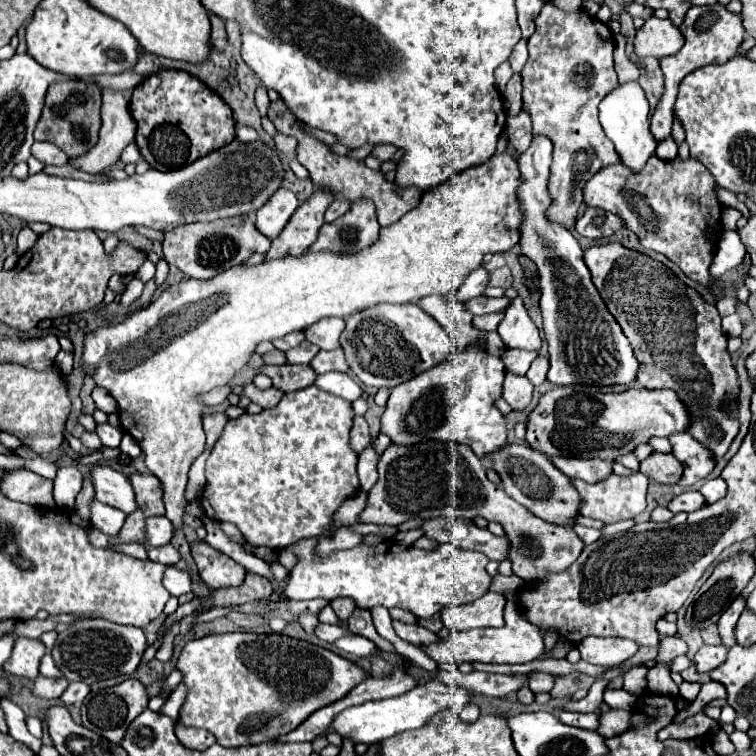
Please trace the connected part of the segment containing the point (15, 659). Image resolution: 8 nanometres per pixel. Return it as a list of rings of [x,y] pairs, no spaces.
[[[18,637],[12,657],[4,663],[2,669],[10,675],[34,681],[38,677],[38,665],[40,665],[40,659],[44,653],[46,653],[46,647],[42,645],[40,639]]]

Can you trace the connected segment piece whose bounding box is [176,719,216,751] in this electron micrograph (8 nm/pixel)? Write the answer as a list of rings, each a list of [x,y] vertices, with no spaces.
[[[180,719],[176,721],[176,735],[178,735],[178,739],[180,739],[180,743],[182,743],[184,747],[198,749],[198,751],[204,751],[204,749],[208,749],[210,745],[216,743],[216,739],[214,739],[210,733],[206,733],[204,729],[184,727],[184,725],[180,723]]]

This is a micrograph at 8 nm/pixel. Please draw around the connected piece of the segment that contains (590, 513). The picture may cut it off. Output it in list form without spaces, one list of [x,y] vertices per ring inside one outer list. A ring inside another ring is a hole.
[[[634,473],[630,477],[610,475],[606,481],[600,481],[600,483],[594,483],[594,485],[584,483],[580,479],[574,479],[572,485],[580,493],[580,515],[598,519],[604,525],[618,523],[618,521],[626,521],[626,519],[634,519],[638,513],[642,513],[646,509],[648,477],[644,477],[642,473]]]

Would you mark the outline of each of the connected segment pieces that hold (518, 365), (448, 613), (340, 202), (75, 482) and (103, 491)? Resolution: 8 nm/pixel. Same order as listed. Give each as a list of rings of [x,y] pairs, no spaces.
[[[512,349],[512,353],[502,355],[506,371],[514,373],[514,375],[526,375],[526,371],[534,359],[536,359],[536,353],[522,351],[522,349]]]
[[[486,593],[484,597],[472,603],[444,607],[442,619],[444,625],[452,631],[468,631],[476,627],[502,627],[504,603],[506,597],[502,593]]]
[[[336,199],[330,207],[328,207],[328,211],[326,211],[326,221],[334,221],[334,219],[338,219],[340,215],[344,215],[346,211],[348,211],[348,201],[346,199]]]
[[[60,467],[54,479],[54,501],[58,507],[72,509],[82,487],[82,473],[76,467]]]
[[[98,465],[98,467],[92,469],[90,479],[94,483],[94,489],[96,489],[94,497],[98,501],[120,509],[126,515],[136,511],[138,503],[134,499],[134,491],[132,491],[132,485],[130,485],[128,477],[124,477],[122,473],[114,471],[112,467]]]

